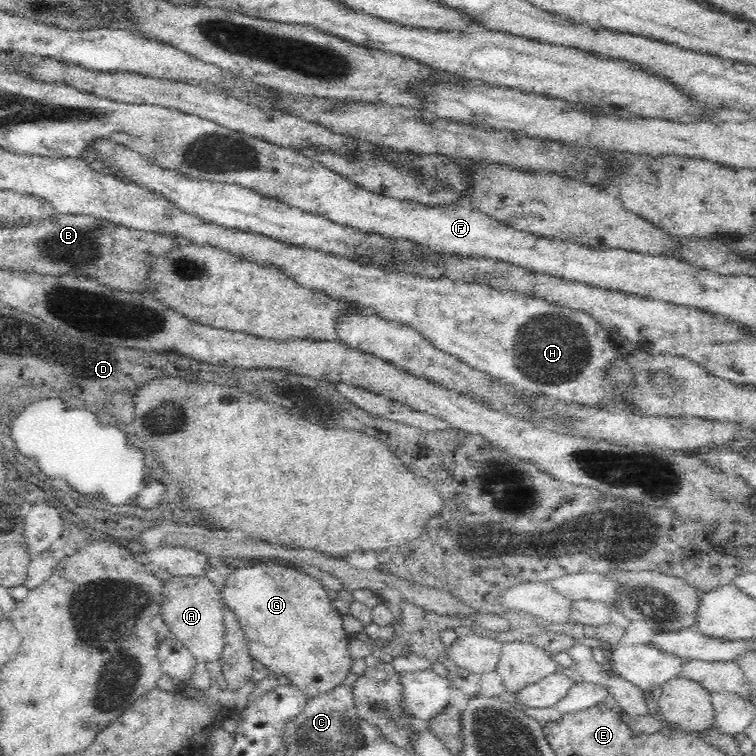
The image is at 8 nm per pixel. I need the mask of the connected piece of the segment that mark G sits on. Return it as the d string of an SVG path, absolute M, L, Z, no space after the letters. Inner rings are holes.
M280 564L240 567L227 575L221 593L223 603L235 610L238 615L253 658L259 660L274 674L284 678L287 683L299 688L307 697L326 694L340 686L342 680L350 674L354 658L348 649L348 640L352 636L344 630L342 616L326 595L326 589L322 587L320 578L310 577L303 571L283 567Z

